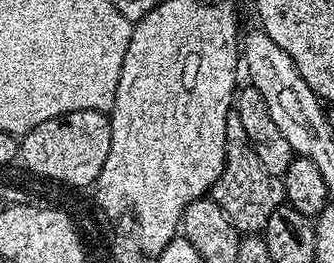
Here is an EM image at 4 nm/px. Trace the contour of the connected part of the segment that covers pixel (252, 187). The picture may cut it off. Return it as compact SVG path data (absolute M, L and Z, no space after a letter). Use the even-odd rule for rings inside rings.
M230 112L225 119L225 139L227 140L227 158L219 182L211 189L210 198L225 211L233 227L243 235L259 235L266 230L269 215L284 204L283 183L279 179L265 179L261 159L257 159L255 148L241 127L241 119L235 112Z

